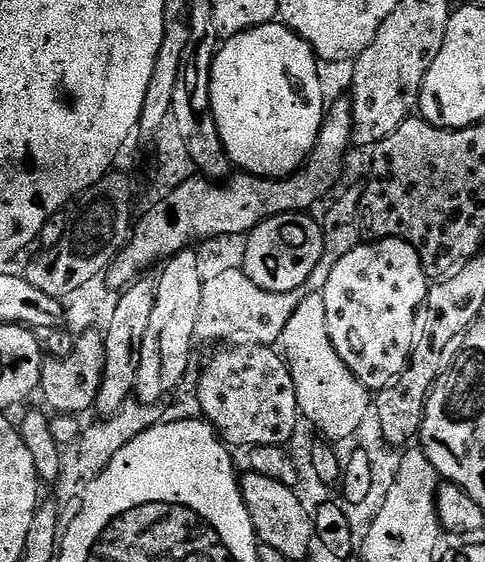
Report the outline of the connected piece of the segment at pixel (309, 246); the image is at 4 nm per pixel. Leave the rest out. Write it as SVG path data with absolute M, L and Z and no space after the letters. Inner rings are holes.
M306 212L281 214L268 218L249 231L246 242L246 263L244 269L260 289L267 294L292 292L312 276L312 268L320 264L324 252L322 223Z

